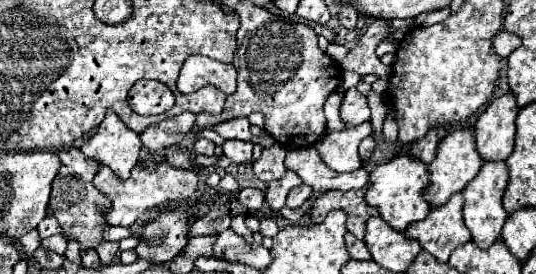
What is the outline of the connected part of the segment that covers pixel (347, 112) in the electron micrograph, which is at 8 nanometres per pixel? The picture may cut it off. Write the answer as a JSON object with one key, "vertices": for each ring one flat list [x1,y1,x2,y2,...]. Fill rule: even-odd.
{"vertices":[[349,88,343,94,343,102,341,102,341,120,345,124,345,128,355,128,363,122,369,120,369,106,367,106,367,98,361,96,355,88]]}

